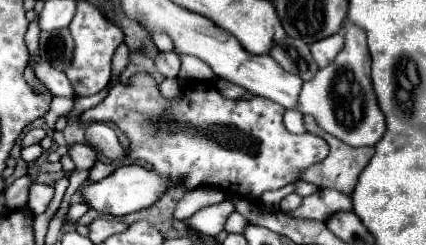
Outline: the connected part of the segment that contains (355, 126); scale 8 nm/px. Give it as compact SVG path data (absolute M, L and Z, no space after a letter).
M345 22L345 46L337 60L327 68L321 68L311 80L303 82L297 110L309 114L315 122L349 146L375 146L385 134L385 116L377 106L375 92L371 86L371 56L367 50L367 36L357 26Z

